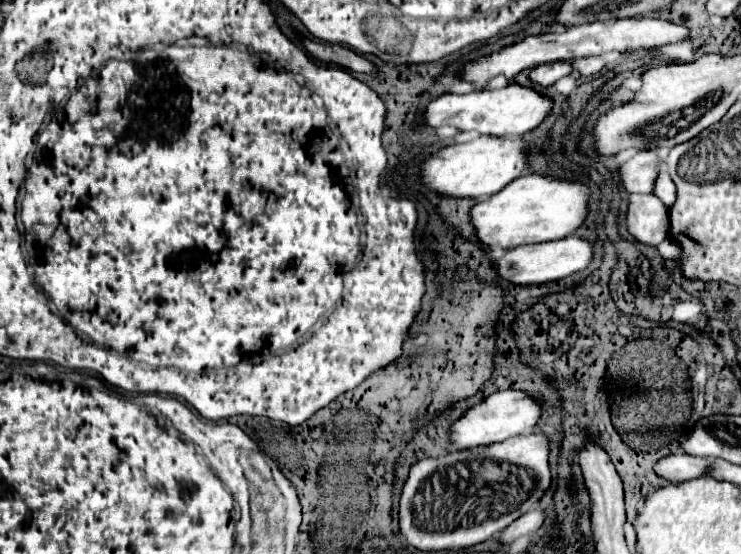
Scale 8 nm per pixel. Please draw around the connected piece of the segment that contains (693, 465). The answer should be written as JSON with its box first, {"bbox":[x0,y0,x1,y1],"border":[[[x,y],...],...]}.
{"bbox":[655,452,713,482],"border":[[[683,452],[683,454],[675,454],[675,456],[659,460],[655,464],[655,472],[669,482],[677,482],[677,480],[691,480],[691,478],[705,476],[711,464],[713,464],[711,458],[689,456]]]}

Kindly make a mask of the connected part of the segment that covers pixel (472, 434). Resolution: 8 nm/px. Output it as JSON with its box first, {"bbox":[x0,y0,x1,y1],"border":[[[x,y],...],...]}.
{"bbox":[451,390,541,450],"border":[[[501,390],[479,402],[477,406],[469,408],[463,418],[453,422],[451,426],[451,450],[465,450],[475,448],[481,444],[503,442],[507,438],[519,434],[531,434],[541,418],[541,402],[525,390]]]}

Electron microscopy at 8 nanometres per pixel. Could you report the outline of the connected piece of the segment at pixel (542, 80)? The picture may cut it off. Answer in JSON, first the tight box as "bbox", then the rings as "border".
{"bbox":[529,62,573,88],"border":[[[553,62],[553,64],[541,64],[541,66],[533,68],[529,76],[531,76],[533,82],[547,88],[547,86],[553,86],[559,78],[563,78],[571,72],[573,72],[571,62]]]}

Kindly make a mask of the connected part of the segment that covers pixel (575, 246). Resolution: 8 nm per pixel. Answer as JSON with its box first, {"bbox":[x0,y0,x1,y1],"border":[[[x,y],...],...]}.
{"bbox":[495,236,593,284],"border":[[[567,236],[563,240],[527,244],[507,250],[505,256],[495,260],[495,270],[503,280],[509,280],[513,284],[543,284],[581,272],[591,264],[591,260],[593,260],[593,242],[585,240],[583,236]]]}

